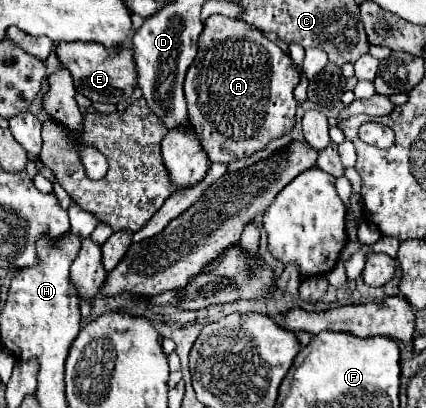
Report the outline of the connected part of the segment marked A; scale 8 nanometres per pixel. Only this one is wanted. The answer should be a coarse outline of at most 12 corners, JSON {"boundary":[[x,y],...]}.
{"boundary":[[210,16],[184,80],[210,162],[292,130],[300,74]]}

